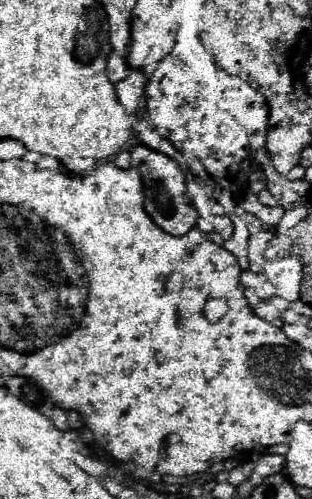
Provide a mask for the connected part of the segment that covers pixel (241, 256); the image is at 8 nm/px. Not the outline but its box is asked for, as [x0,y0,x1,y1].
[224,213,250,269]

